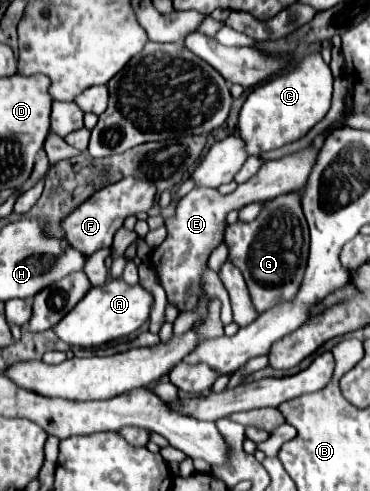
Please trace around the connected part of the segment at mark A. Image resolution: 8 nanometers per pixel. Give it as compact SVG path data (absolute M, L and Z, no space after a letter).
M108 279L104 285L92 287L78 305L56 325L54 333L66 341L68 345L78 347L98 347L102 343L126 337L134 331L138 331L152 311L154 297L148 289L144 289L140 283L130 285L124 279Z

